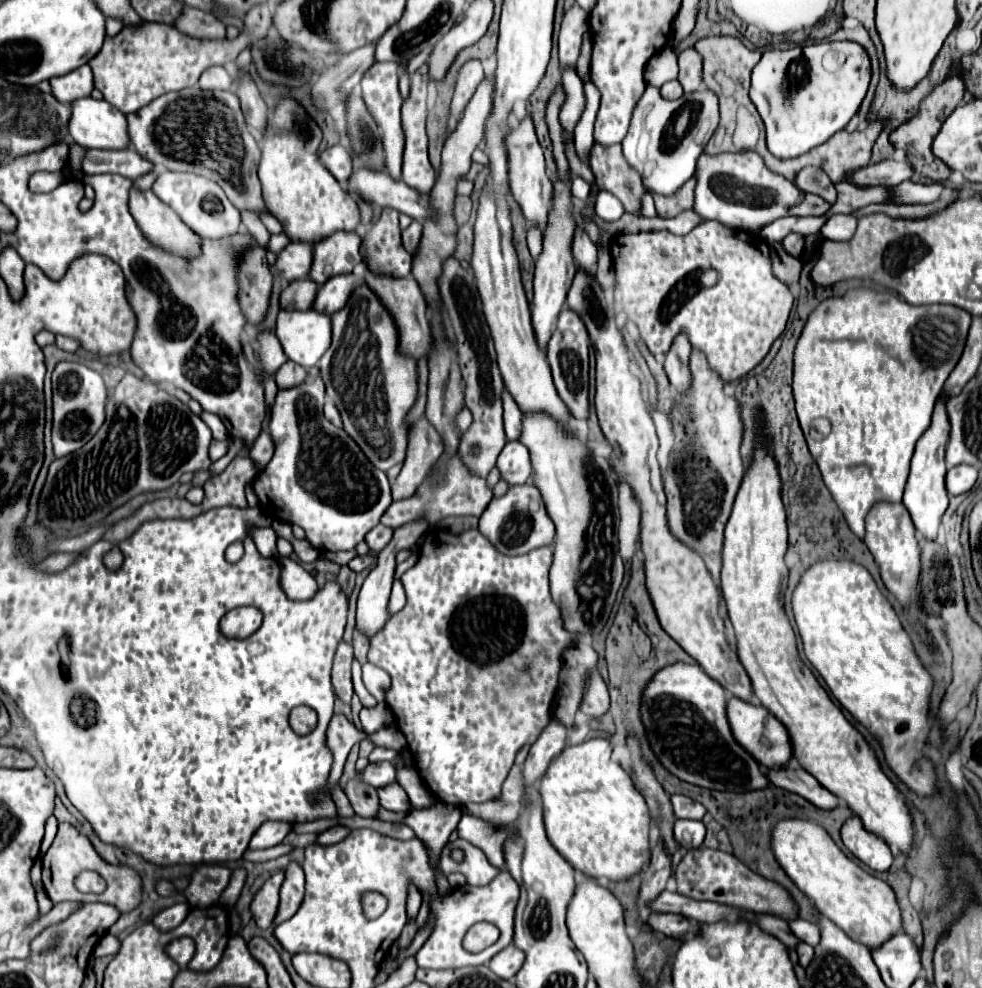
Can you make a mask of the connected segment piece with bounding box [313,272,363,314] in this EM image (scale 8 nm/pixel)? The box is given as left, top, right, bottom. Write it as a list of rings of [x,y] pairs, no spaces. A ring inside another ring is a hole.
[[[351,272],[327,280],[317,292],[313,310],[323,314],[339,312],[347,304],[347,298],[351,298],[351,292],[359,286],[363,286],[363,276],[359,272]]]

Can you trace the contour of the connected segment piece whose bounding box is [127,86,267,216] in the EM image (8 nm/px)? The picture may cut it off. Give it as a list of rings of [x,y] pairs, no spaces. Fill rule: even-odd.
[[[199,86],[169,92],[147,104],[147,108],[127,114],[127,124],[129,144],[155,168],[195,172],[211,178],[225,190],[237,210],[249,210],[257,216],[267,212],[261,182],[257,178],[261,150],[245,124],[239,102],[235,102],[233,96],[229,100],[221,100],[215,92],[201,90]]]

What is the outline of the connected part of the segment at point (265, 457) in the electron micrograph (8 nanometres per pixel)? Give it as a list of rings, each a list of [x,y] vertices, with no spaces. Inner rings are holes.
[[[263,430],[263,432],[259,434],[259,438],[255,440],[253,448],[249,450],[249,456],[253,458],[253,462],[255,462],[257,466],[265,468],[265,466],[269,464],[271,456],[273,456],[273,450],[275,450],[275,448],[273,448],[271,436],[269,436],[269,432],[267,432],[267,430]]]

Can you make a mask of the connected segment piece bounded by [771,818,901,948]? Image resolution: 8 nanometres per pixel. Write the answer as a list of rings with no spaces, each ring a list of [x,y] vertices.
[[[783,818],[771,830],[771,850],[785,874],[811,900],[819,914],[849,932],[857,942],[875,948],[901,930],[899,906],[889,884],[849,860],[823,826],[799,818]]]

